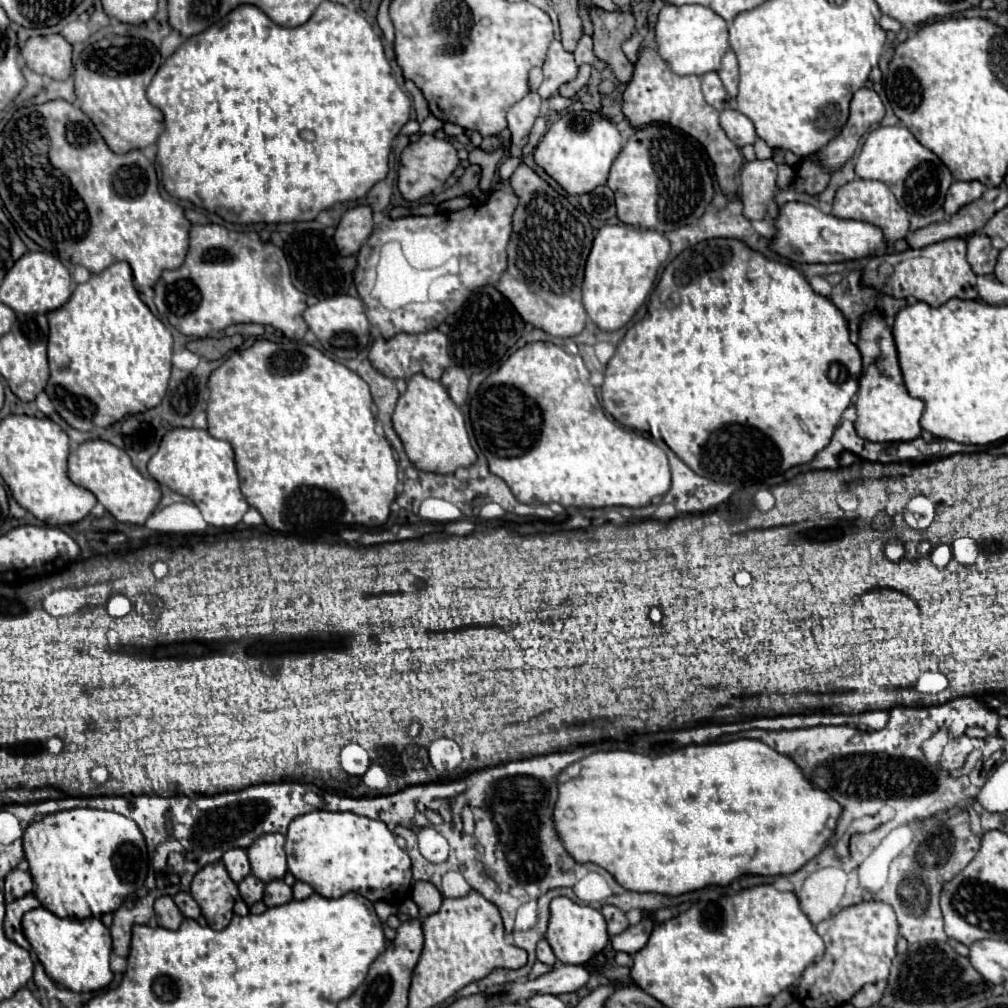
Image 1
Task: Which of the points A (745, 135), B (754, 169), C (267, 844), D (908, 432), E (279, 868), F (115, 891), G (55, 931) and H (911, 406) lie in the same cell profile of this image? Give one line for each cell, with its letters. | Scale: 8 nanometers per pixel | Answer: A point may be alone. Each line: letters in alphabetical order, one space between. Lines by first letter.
A
B
C E
D H
F
G

